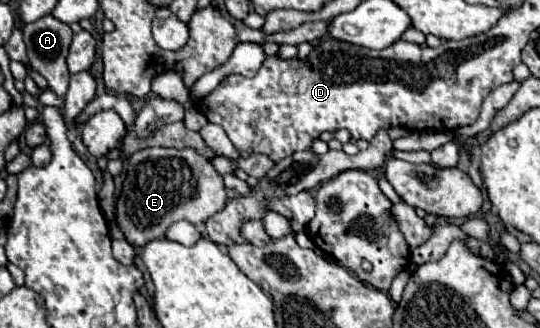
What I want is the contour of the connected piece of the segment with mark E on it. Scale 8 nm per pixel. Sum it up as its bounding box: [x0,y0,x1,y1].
[117,148,227,248]

